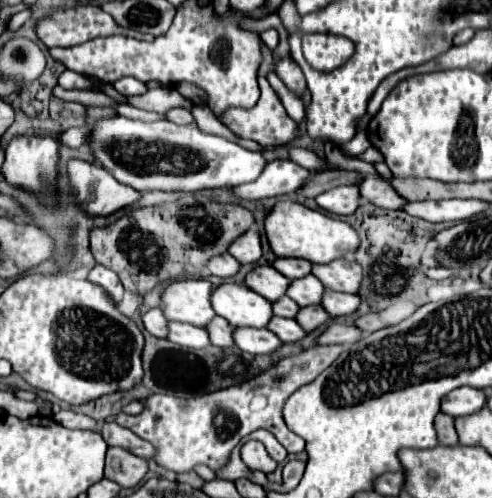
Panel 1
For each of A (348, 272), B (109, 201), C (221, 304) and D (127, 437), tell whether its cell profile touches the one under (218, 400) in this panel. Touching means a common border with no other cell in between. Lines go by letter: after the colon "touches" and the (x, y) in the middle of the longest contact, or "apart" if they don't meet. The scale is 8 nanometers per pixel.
A: apart
B: apart
C: apart
D: touches (137, 436)

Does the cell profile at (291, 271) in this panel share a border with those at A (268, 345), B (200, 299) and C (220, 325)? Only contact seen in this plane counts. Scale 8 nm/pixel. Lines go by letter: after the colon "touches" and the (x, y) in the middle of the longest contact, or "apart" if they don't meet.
A: apart
B: apart
C: apart

